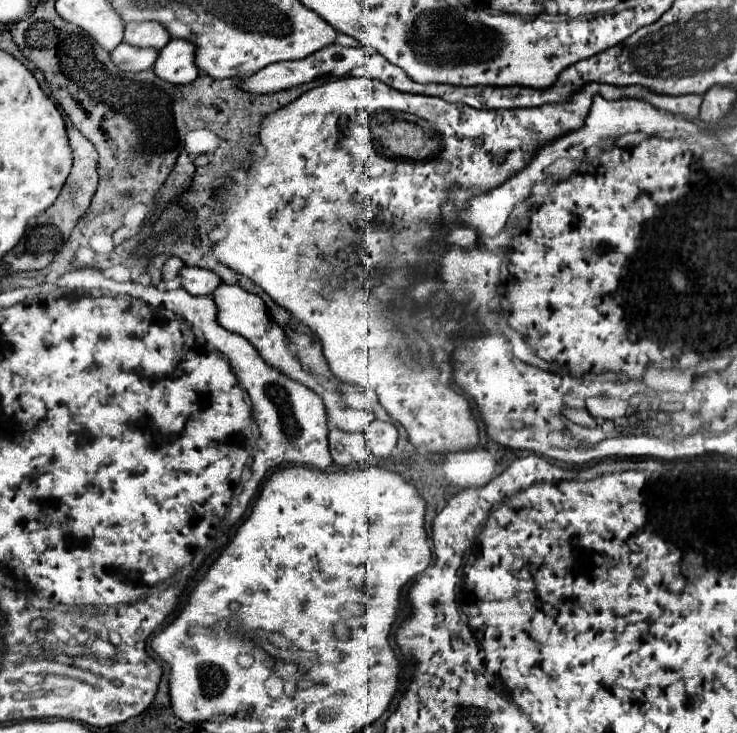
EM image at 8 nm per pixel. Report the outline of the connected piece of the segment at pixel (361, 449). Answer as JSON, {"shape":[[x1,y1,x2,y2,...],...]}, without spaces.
{"shape":[[335,426,329,430,329,450,337,466,349,464,377,464,377,458,367,448,361,432,345,432]]}

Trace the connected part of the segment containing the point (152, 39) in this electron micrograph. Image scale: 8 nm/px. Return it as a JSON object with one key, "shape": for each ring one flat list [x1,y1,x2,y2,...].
{"shape":[[129,22,125,26,125,38,123,42,129,42,133,46,141,48,157,48,161,50,171,40,167,28,161,22]]}

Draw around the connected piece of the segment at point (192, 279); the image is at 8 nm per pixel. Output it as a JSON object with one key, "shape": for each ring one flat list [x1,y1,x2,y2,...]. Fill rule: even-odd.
{"shape":[[185,266,179,276,183,280,183,288,193,296,211,296,221,284,221,278,217,278,217,274,201,268]]}

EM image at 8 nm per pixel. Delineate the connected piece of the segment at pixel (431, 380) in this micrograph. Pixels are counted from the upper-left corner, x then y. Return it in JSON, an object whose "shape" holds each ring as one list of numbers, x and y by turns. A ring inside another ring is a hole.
{"shape":[[349,76,313,88,307,94,299,96,289,106,277,110,277,114,269,114,269,118,265,118,265,126,261,126,261,130,256,135,258,140,254,146,240,149,240,141,233,141,234,144,232,141,227,141,232,155,237,157,252,155,250,163,245,165,247,180,245,184,231,177,217,177,214,168,208,163,206,166,196,167,192,184,183,194,217,194,219,200,227,204,227,212,223,214,227,236,213,246,213,256,231,270,237,270,239,274,251,278,279,306,289,310,299,322,307,324,319,336,323,344,323,354,327,362,331,362,331,372,337,374,341,382,351,382,351,384,361,382,361,386,367,386,377,394,381,406,387,410,387,420,381,422,395,424,398,432,399,428,405,428,409,440,415,446,427,446,427,450,431,452,473,448,479,444,477,422,471,416,467,400,459,392,455,392,451,386,445,384,437,386,436,381,440,372,435,366,433,357,426,359,422,355,411,355,421,366,418,372,411,372,407,366,395,364,393,358,389,358,389,354,383,354,383,350,361,350,361,334,369,334,368,290,364,288,347,290,341,286,345,278,345,270,341,268,349,262,351,250,359,246,357,242,357,236,361,232,359,210,365,208,365,202,384,202,391,204,397,212,395,222,399,222,399,235,393,237,393,254,385,267,389,272,385,275,386,290,397,294,401,292,403,286,408,287,412,283,408,264,417,262,422,265,423,258,425,262,439,258,441,248,439,252,429,252,427,246,435,236,435,230,441,231,441,206,445,202,465,204,473,194,481,194,491,190,493,186,499,186,505,178,509,178,513,172,517,172,521,166,527,164,527,160,535,154,537,144,541,140,547,142,581,126,585,114,589,112,589,98,593,94,601,94,605,100,641,98,661,110,681,114,691,120,699,116,699,106,703,100,703,96,699,94,667,96,667,94,651,92,649,88,643,86,619,88,619,86,605,86,591,82,581,90,573,92,573,96,569,96,565,102,557,102,557,104,545,104,539,108,515,108,515,110,475,110,465,104,449,104,441,98,403,94,373,78],[377,110,409,112,435,124,435,128,443,134,441,154,425,156,423,160,383,158,371,144,369,126,353,124,353,122,369,122,371,112,375,114]]}

